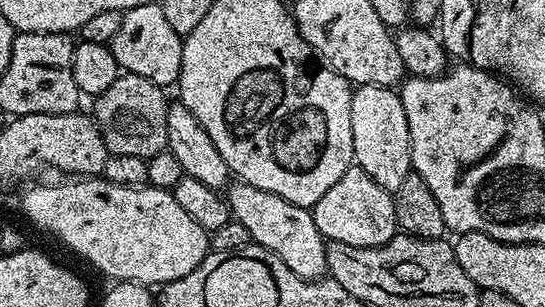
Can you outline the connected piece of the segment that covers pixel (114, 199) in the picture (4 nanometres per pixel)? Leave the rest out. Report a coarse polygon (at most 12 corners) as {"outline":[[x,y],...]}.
{"outline":[[93,176],[22,212],[114,282],[192,274],[208,233],[164,188]]}

